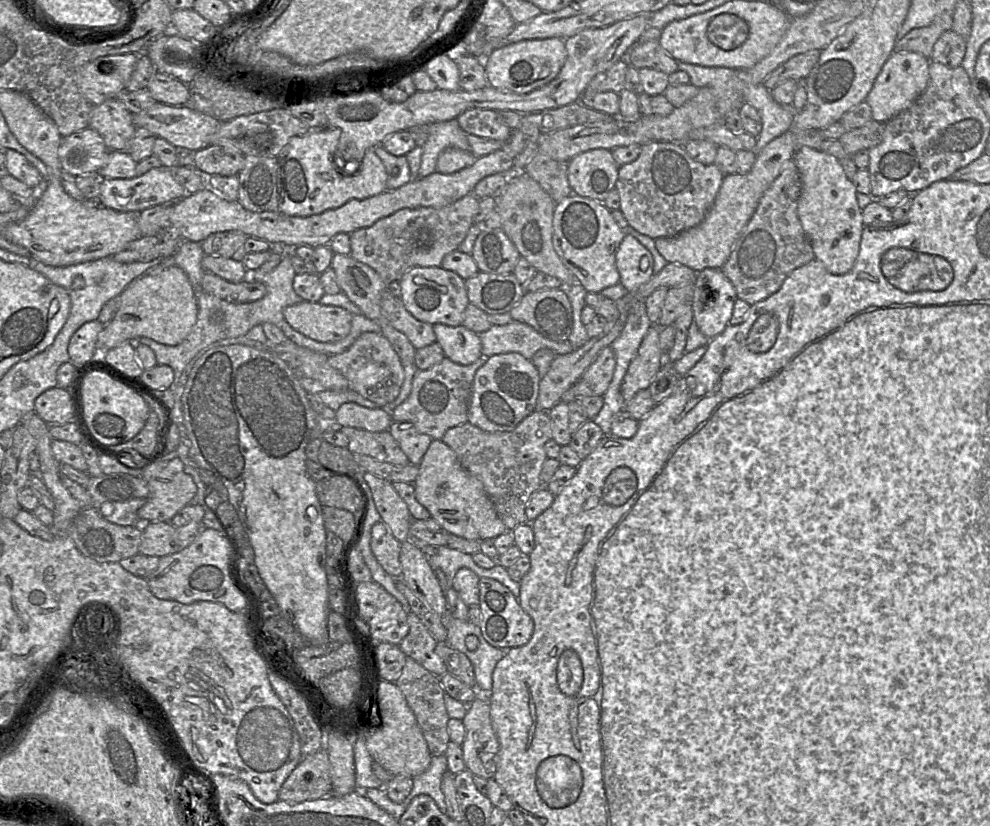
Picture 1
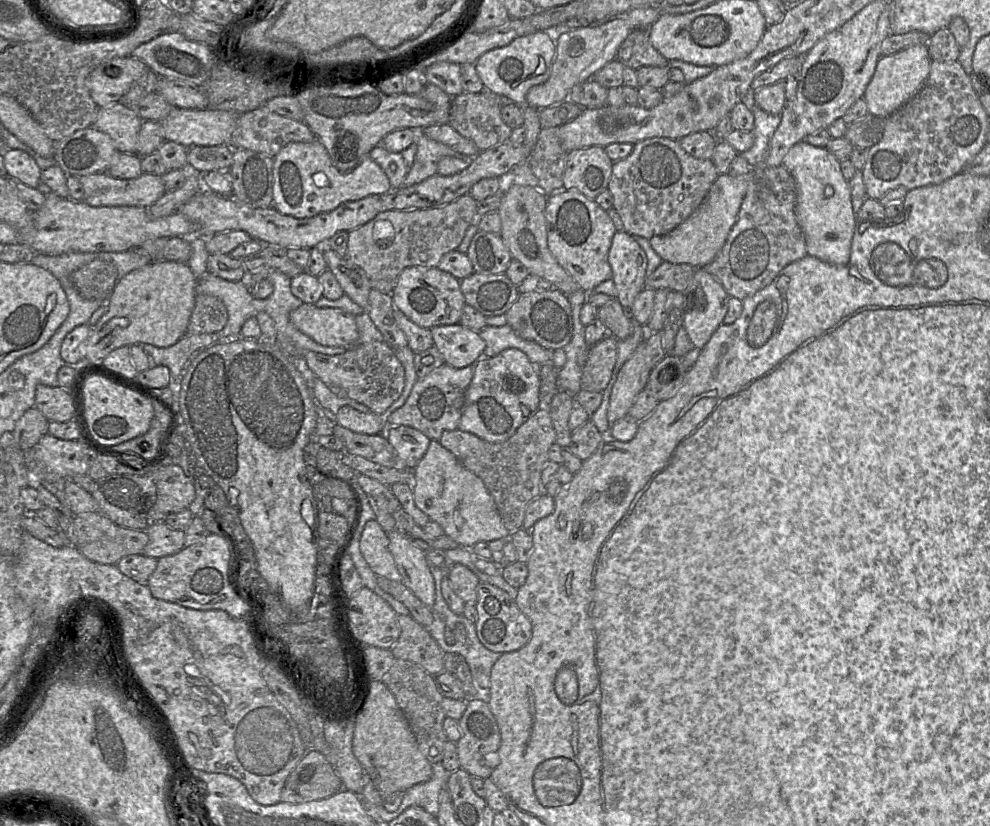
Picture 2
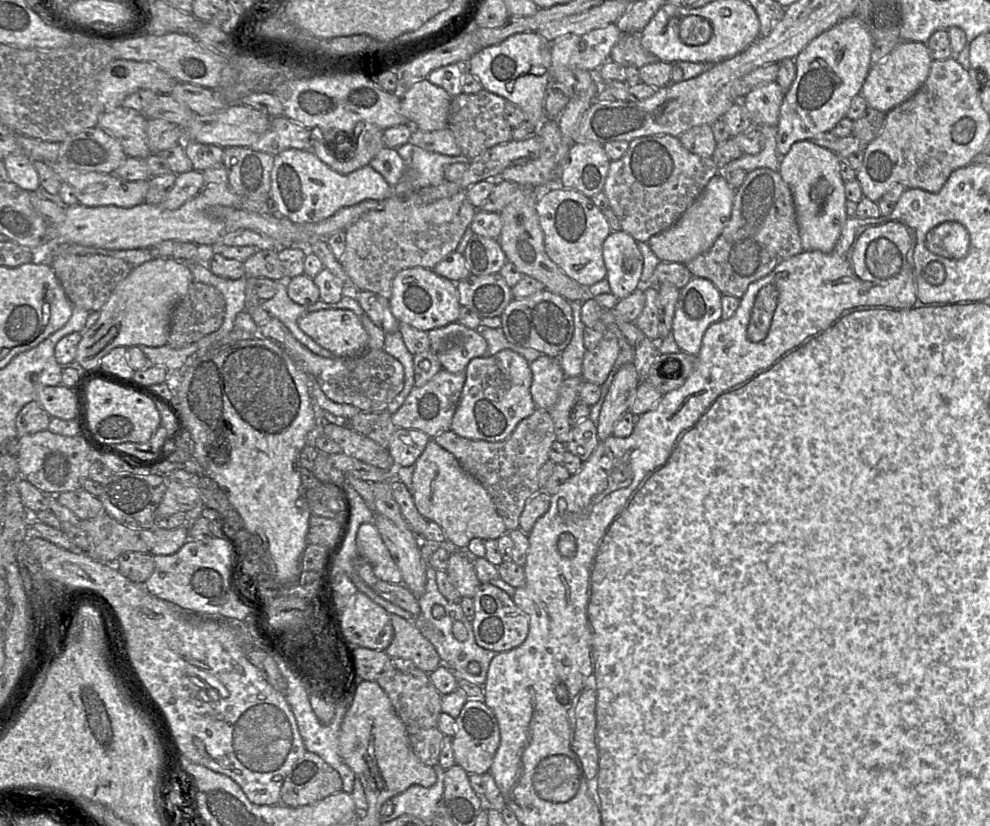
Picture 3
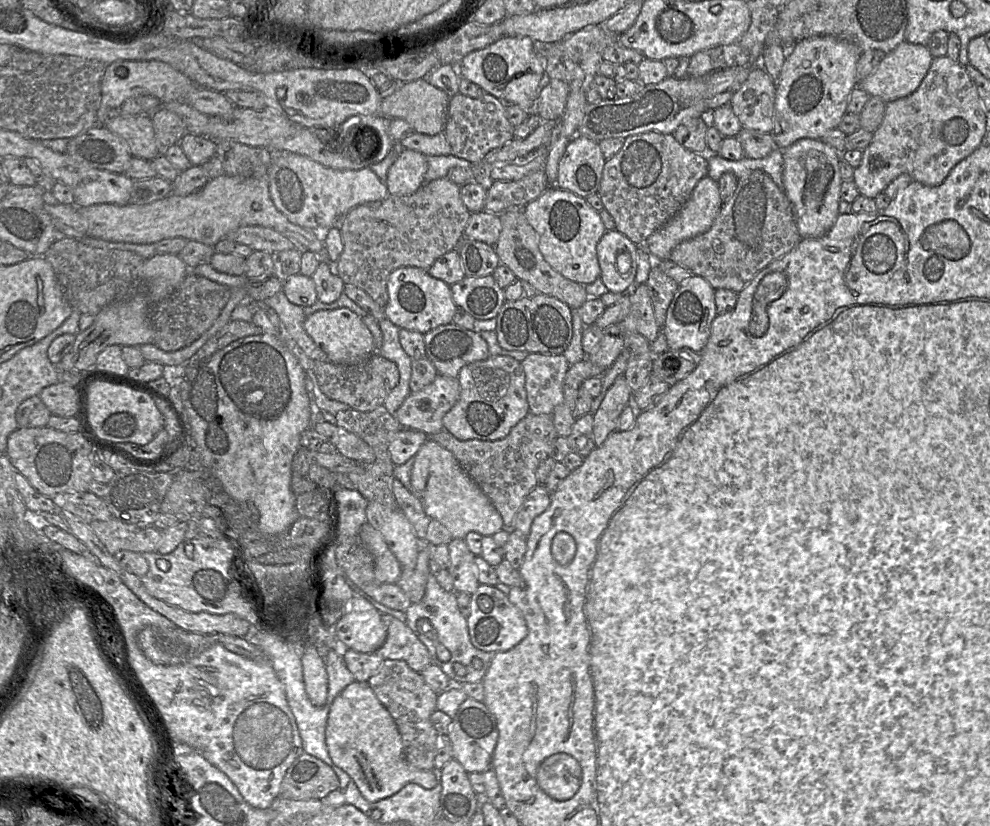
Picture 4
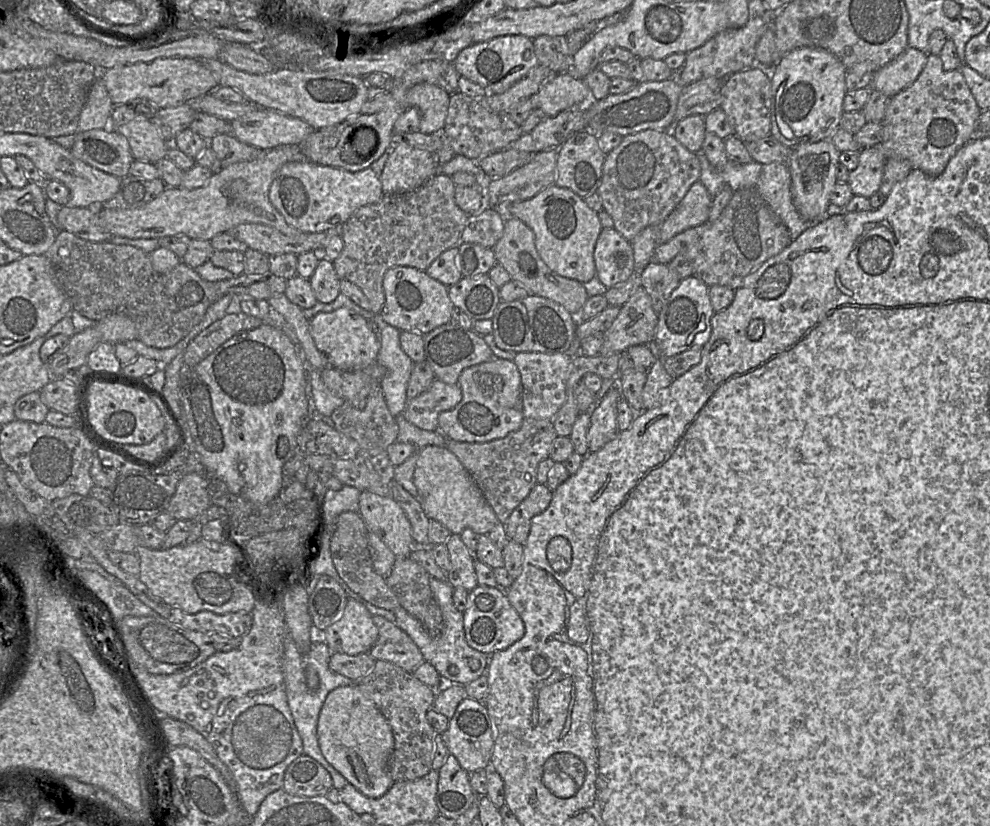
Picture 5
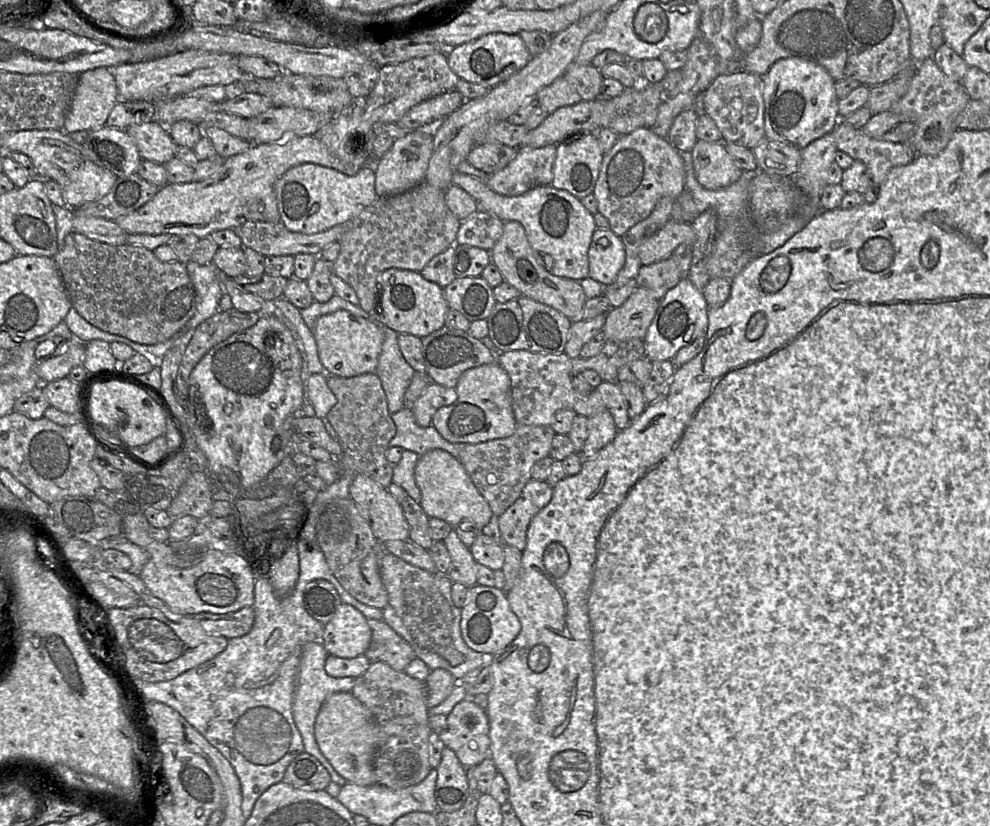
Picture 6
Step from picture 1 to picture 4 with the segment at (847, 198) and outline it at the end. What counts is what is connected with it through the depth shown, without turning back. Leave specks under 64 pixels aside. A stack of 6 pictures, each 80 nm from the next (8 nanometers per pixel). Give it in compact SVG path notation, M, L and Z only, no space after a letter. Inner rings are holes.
M803 138L783 150L783 160L783 190L792 205L800 237L824 236L840 214L841 153L820 139Z

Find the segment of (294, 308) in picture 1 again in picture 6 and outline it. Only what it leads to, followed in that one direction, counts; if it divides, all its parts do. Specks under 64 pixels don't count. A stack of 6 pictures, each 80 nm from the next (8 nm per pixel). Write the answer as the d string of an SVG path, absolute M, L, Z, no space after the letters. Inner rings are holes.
M337 310L319 317L312 334L327 375L350 378L376 371L384 334L374 320L367 320L346 310Z

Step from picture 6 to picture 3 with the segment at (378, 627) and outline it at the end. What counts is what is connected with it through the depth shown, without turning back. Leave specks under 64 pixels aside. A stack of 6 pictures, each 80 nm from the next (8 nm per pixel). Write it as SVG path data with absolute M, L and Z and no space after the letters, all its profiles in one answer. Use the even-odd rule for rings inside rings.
M390 614L394 636L385 652L390 658L411 660L419 669L429 674L440 666L440 656L415 624Z

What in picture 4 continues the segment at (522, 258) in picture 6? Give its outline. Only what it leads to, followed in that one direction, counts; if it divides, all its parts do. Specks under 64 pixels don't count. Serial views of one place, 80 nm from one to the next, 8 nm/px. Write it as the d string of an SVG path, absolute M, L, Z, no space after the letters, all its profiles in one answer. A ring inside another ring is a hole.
M511 208L500 214L502 230L494 246L500 264L511 269L517 279L531 284L538 293L552 296L571 309L580 309L589 298L585 286L565 278L547 263L539 250L538 235L525 217L523 208Z

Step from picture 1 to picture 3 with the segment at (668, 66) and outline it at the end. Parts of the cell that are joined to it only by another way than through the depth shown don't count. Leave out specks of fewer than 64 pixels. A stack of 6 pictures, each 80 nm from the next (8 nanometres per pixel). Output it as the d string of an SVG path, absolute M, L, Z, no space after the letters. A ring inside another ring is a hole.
M639 33L622 34L611 50L609 60L624 67L641 68L650 63L660 61L657 56L645 49Z

